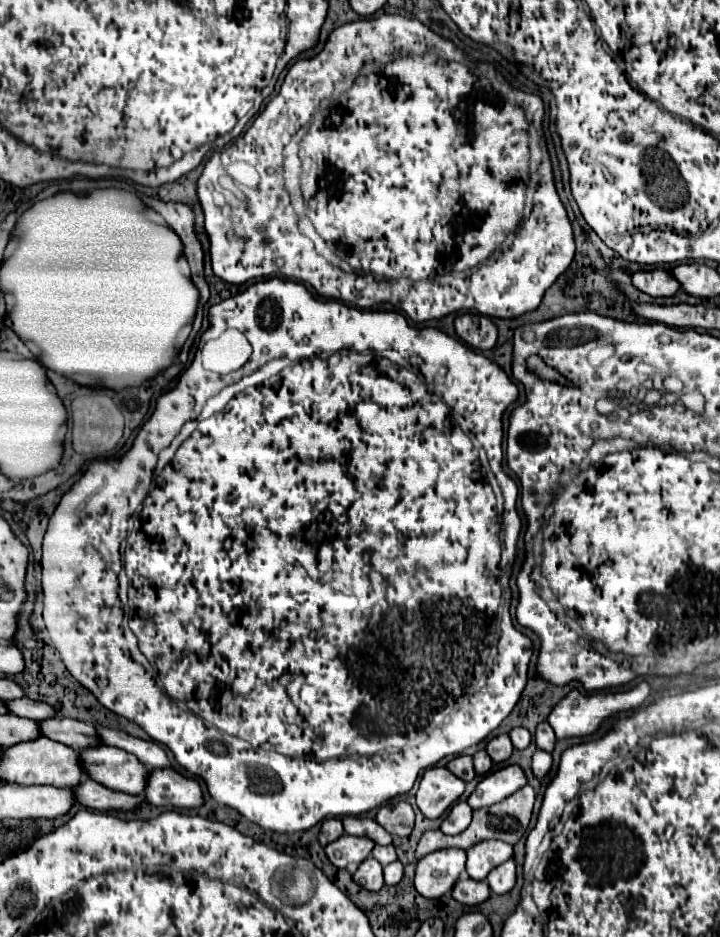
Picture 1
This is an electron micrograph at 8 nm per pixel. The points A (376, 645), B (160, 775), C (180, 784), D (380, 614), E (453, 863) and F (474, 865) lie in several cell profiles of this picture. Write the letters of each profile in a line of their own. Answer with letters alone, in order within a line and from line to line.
A D
B C
E
F

